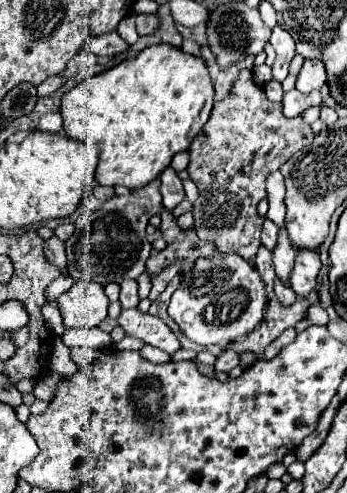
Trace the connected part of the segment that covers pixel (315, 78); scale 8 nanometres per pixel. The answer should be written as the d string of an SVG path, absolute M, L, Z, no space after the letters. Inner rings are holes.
M308 59L304 61L300 73L298 73L298 83L296 89L302 93L310 93L314 89L320 89L326 83L326 69L320 59Z

